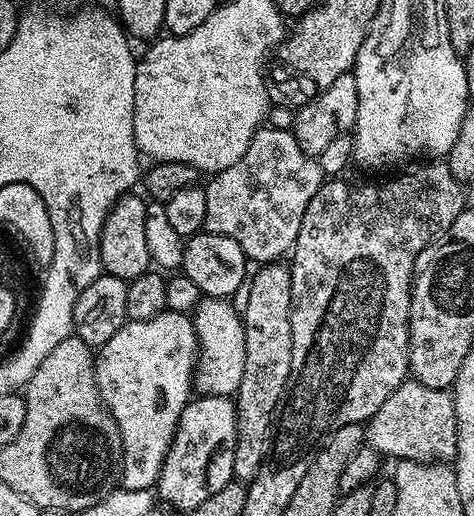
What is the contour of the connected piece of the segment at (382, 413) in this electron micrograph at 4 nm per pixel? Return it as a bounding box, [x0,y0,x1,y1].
[365,380,457,463]

